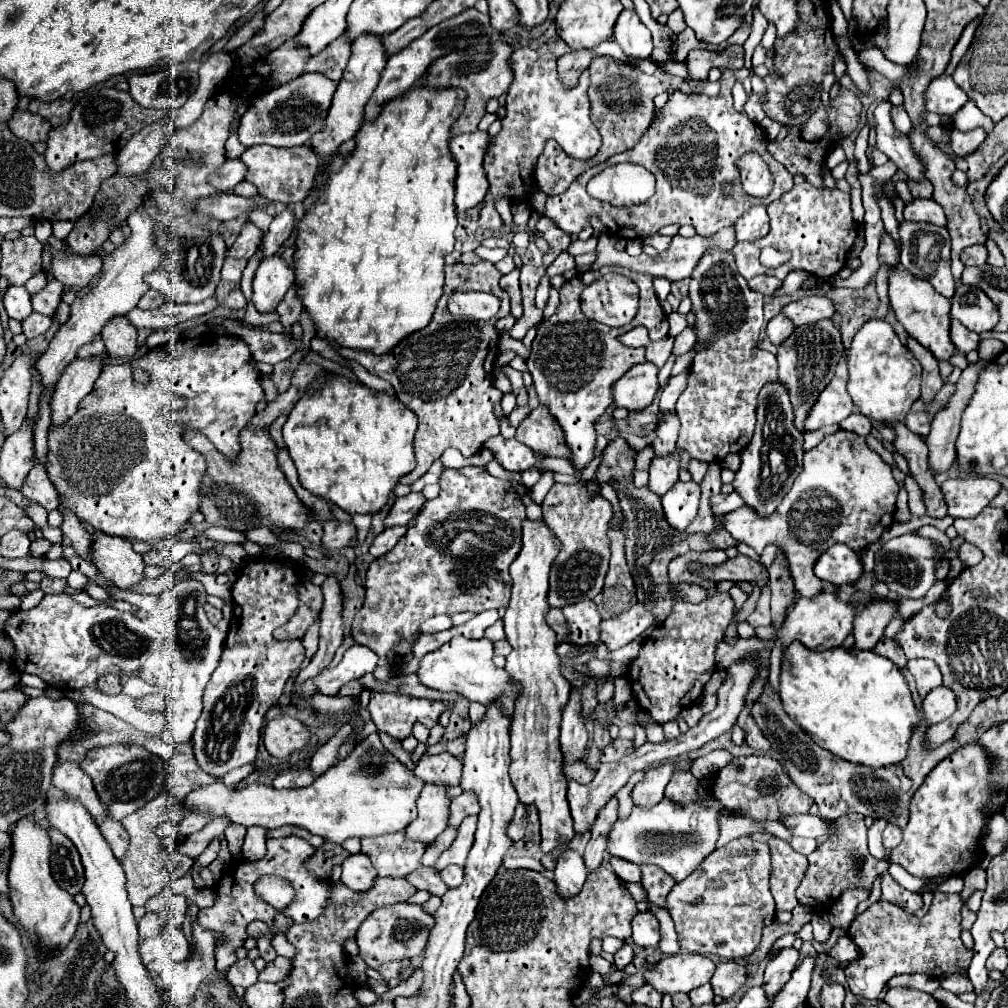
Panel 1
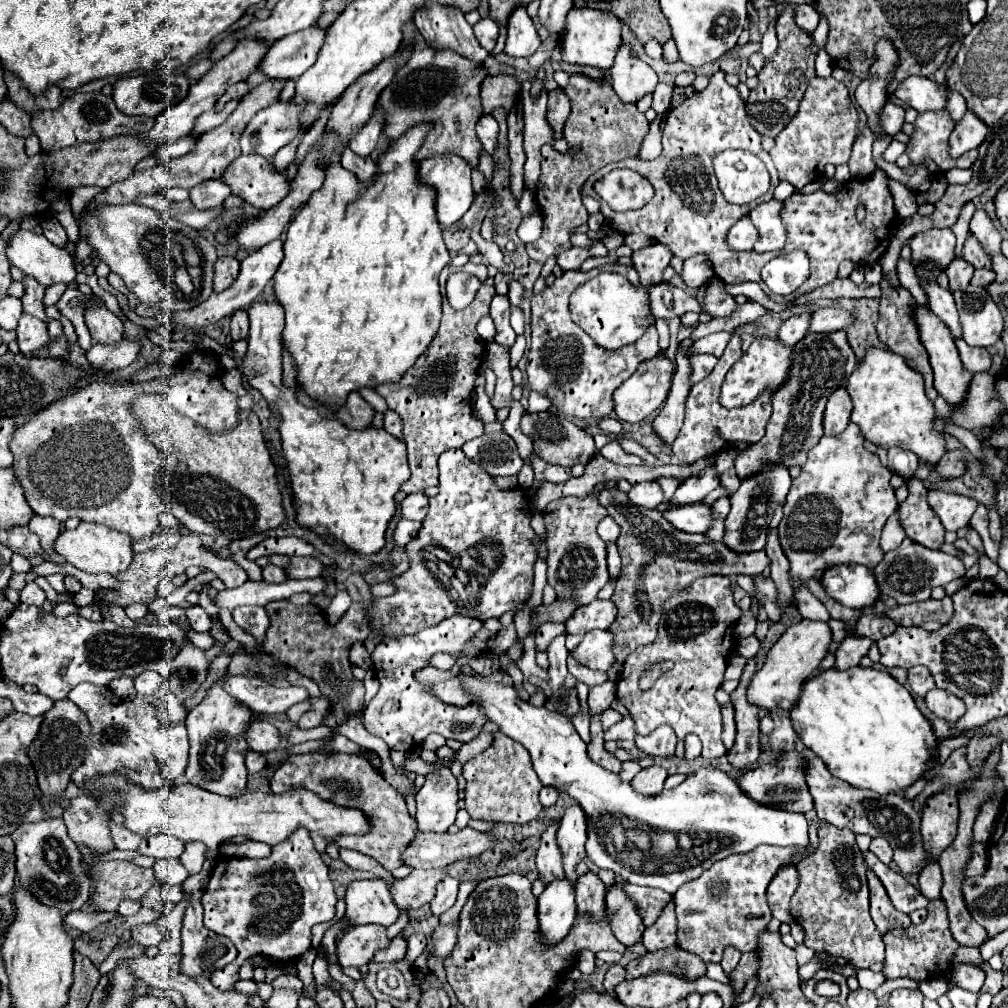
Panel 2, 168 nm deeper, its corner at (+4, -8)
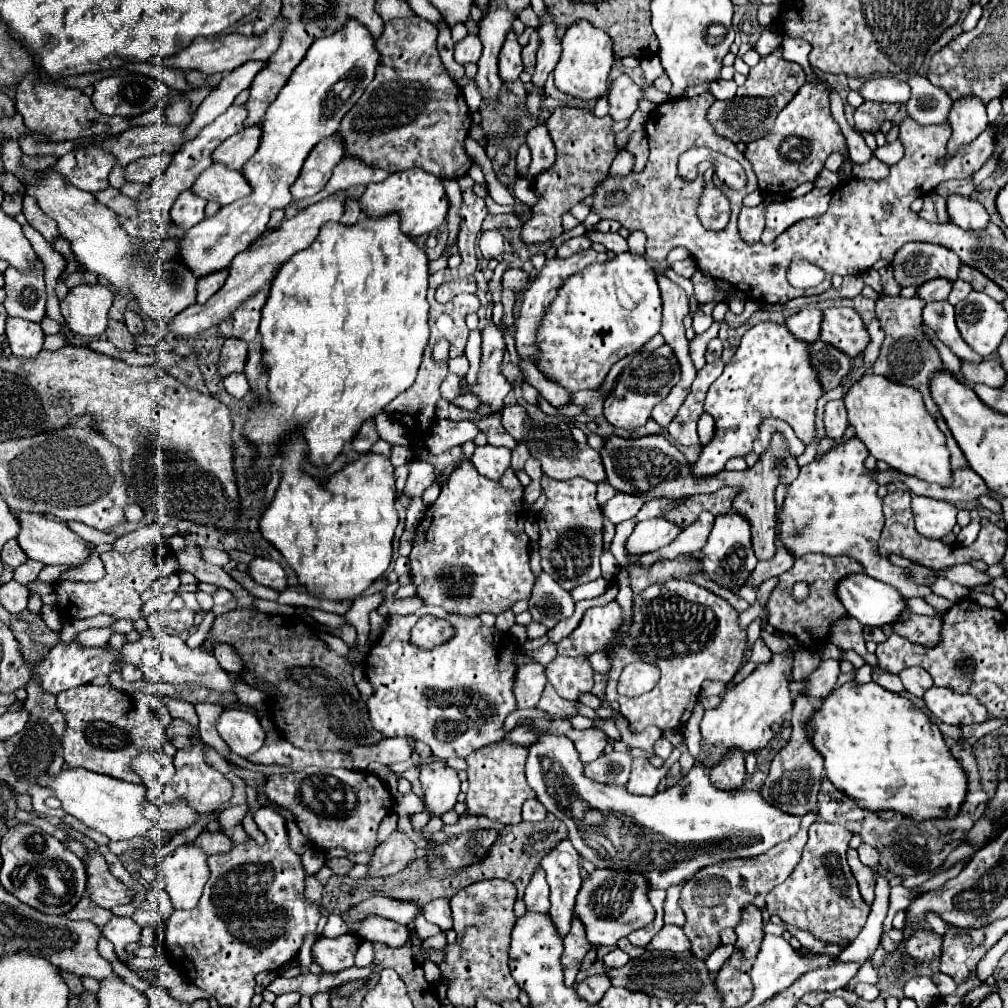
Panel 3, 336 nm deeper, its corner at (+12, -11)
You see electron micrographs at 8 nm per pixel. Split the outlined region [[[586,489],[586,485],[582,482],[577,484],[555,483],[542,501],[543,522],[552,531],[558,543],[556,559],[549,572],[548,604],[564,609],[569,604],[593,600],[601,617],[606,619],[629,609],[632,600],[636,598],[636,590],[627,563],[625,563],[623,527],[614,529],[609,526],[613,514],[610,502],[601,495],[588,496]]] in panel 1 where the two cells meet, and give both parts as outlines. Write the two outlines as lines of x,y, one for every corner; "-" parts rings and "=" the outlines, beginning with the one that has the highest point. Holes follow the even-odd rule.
553,484
542,501
543,522
557,539
558,551
549,572
548,604
564,609
569,604
593,600
600,595
611,558
609,523
612,506
602,497
588,496
587,487
577,484
=
609,527
611,558
609,570
600,595
593,599
603,619
621,614
629,609
632,600
636,598
633,578
625,563
625,534
623,527

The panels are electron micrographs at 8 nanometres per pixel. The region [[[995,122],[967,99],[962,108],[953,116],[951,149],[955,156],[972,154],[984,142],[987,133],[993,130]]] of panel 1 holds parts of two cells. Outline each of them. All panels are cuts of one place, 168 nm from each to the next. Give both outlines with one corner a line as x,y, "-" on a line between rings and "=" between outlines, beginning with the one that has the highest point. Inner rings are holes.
967,99
962,108
953,116
953,128
960,131
969,131
970,129
983,127
986,133
993,130
995,122
983,114
981,110
975,106
973,100
=
979,127
970,129
969,131
960,131
956,128
952,129
951,132
951,149
953,150
955,156
967,156
972,154
979,148
980,144
984,142
987,133
985,128

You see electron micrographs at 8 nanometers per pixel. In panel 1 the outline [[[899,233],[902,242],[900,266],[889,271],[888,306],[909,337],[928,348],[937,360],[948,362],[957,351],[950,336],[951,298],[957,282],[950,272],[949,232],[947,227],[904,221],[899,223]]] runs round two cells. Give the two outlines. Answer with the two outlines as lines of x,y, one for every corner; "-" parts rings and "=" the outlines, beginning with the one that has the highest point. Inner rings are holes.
904,221
899,223
899,233
902,242
900,267
906,272
909,272
909,275
916,277
916,279
929,282
936,289
936,292
939,292
945,299
953,298
957,282
950,272
951,241
947,227
939,228
934,224
=
900,266
890,270
888,306
909,337
915,338
922,346
928,348
937,360
948,362
956,354
957,348
950,336
951,299
945,299
929,282
916,279

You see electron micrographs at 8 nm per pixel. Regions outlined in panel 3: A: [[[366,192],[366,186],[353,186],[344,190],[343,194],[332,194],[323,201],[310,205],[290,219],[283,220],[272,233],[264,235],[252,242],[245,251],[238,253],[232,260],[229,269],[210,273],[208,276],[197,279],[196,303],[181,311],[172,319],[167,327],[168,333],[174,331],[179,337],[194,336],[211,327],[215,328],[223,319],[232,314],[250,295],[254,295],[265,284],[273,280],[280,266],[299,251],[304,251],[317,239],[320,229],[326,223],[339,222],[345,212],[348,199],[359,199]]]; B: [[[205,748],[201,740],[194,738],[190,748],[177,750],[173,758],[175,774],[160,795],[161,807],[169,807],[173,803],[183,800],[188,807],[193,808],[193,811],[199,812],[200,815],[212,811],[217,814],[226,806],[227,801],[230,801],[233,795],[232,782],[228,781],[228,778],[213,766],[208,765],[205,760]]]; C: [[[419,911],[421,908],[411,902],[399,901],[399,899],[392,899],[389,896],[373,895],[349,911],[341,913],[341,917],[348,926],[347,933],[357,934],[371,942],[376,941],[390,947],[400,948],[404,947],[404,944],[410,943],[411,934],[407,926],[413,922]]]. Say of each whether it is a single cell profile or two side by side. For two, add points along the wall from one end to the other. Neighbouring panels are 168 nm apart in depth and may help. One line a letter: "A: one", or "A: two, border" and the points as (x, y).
A: two, border (228, 270), (223, 284), (204, 302), (201, 304), (196, 303)
B: one
C: two, border (406, 926), (388, 918), (371, 915), (356, 929), (357, 933)

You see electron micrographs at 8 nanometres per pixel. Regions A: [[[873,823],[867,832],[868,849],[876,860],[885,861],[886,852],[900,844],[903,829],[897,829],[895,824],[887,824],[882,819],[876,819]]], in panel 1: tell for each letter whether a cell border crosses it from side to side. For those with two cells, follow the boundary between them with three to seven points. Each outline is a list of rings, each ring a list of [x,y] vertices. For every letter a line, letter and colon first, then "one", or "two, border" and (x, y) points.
A: two, border (887, 824), (882, 831), (882, 844), (887, 850)

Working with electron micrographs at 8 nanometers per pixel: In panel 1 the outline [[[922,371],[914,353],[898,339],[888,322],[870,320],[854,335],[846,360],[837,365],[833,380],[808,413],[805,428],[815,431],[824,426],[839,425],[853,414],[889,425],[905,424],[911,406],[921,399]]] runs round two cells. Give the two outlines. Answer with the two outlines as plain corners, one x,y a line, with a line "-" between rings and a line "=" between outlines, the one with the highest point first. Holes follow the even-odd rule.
884,320
864,323
854,335
846,357
849,379
847,391
853,400
856,414
884,424
906,422
906,415
916,400
921,399
923,367
=
846,361
837,365
835,376
828,387
821,392
819,400
813,405
805,420
807,430
820,430
824,426
840,424
850,415
856,414
856,409
850,393
847,391
849,371

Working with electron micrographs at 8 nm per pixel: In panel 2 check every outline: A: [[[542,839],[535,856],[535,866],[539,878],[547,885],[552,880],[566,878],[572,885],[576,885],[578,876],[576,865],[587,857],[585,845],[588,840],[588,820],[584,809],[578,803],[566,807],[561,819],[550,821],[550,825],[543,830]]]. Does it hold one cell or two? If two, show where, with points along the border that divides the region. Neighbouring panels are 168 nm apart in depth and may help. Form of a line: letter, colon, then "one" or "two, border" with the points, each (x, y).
A: two, border (559, 819), (555, 837), (560, 848), (565, 877)

